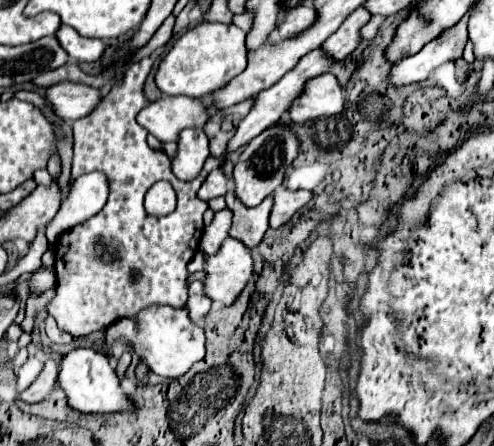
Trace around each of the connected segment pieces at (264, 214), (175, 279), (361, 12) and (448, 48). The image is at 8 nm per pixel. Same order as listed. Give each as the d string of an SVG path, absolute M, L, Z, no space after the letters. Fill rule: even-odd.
M231 188L225 194L225 200L227 200L227 208L233 210L233 226L229 234L249 244L249 248L255 248L263 240L265 232L269 230L269 214L273 208L273 196L267 196L255 208L247 208L241 200L237 200L235 190Z
M167 46L157 48L149 58L143 58L141 62L129 66L123 74L121 80L117 80L109 94L103 98L101 108L97 112L75 120L73 122L73 154L71 176L68 186L62 191L67 196L71 189L71 182L81 174L93 172L103 172L109 178L109 198L107 204L103 206L101 212L91 216L89 220L77 224L69 232L63 232L59 240L55 242L55 274L57 274L57 296L51 300L47 306L49 314L57 320L59 328L73 334L73 336L85 336L95 330L105 330L113 320L119 318L129 318L139 314L141 310L149 306L185 306L187 304L187 264L199 250L199 240L203 234L203 212L209 208L207 202L197 198L197 190L207 176L203 172L197 180L183 182L179 180L173 170L171 170L171 160L165 152L151 150L147 146L147 130L137 124L137 114L149 104L143 86L145 80L151 72L153 62L165 52ZM159 180L169 180L171 186L177 192L177 208L169 216L149 216L143 208L143 198L145 192ZM139 270L141 272L141 282L131 284L131 272Z
M365 6L357 8L353 14L349 14L345 18L341 28L325 40L323 50L337 60L343 60L349 54L353 54L361 44L361 28L369 22L369 18L371 18L371 14Z
M469 12L449 30L445 30L441 36L425 44L425 48L413 56L407 56L401 60L393 72L391 72L391 82L395 86L405 86L413 82L425 80L435 68L439 68L445 62L455 62L463 56L463 48L469 40L467 36L467 20Z

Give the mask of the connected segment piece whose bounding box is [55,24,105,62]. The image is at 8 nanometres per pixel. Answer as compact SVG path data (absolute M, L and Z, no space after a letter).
M61 24L55 36L75 62L95 62L105 52L105 44L101 40L85 40L75 32L75 28L69 28L67 24Z

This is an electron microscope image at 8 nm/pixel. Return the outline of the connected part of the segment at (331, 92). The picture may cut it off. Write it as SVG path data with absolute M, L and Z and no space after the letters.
M327 72L305 86L305 92L291 104L291 120L293 122L307 122L319 116L335 116L341 114L345 108L345 92L339 86L339 80Z

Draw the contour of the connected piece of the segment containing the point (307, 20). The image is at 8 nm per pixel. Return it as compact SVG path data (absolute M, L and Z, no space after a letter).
M301 4L301 8L295 8L293 12L287 12L277 28L281 38L295 38L297 34L305 32L309 26L313 26L317 20L317 10L313 4Z

